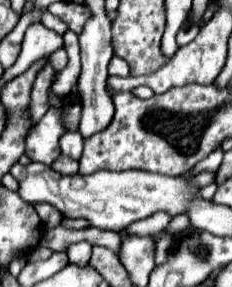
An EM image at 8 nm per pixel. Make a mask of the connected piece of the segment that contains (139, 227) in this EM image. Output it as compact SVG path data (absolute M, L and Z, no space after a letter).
M158 212L146 220L140 220L140 222L134 222L126 228L126 234L130 236L154 236L156 232L164 230L166 224L170 222L170 216L164 214L164 212Z

